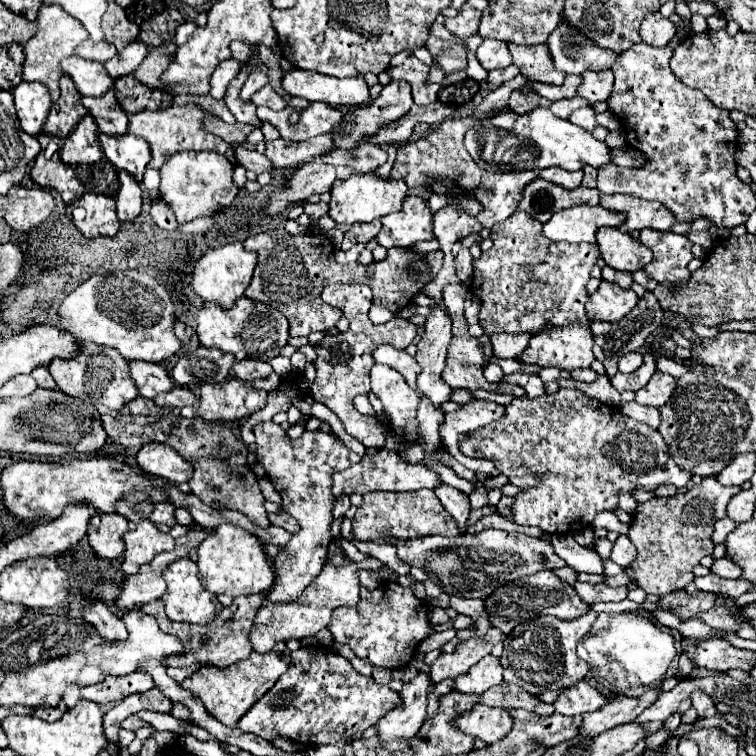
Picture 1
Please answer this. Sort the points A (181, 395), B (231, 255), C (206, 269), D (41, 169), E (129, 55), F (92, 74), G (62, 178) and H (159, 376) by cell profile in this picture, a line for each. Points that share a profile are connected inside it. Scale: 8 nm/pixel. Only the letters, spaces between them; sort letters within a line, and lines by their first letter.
A
B C
D G
E
F
H

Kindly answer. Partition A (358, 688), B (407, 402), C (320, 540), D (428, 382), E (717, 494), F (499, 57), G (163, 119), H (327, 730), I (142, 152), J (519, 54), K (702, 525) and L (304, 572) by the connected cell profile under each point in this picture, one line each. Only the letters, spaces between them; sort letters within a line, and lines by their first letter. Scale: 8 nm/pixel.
A H
B
C L
D
E K
F
G
I
J

